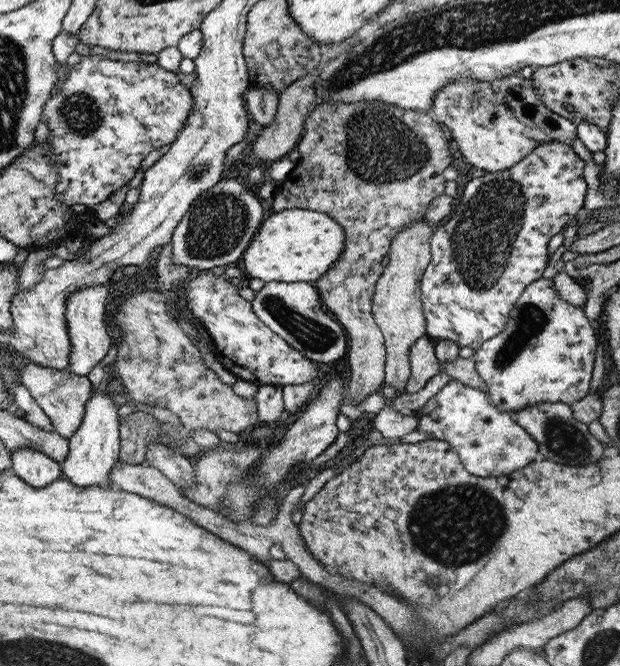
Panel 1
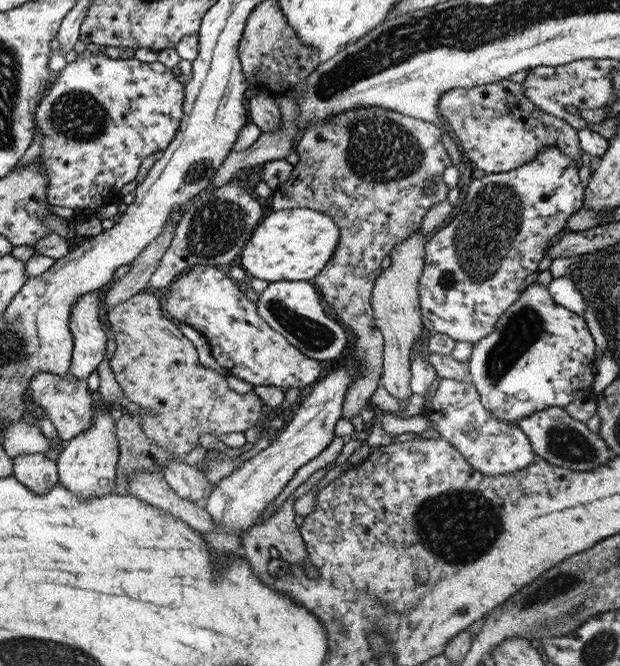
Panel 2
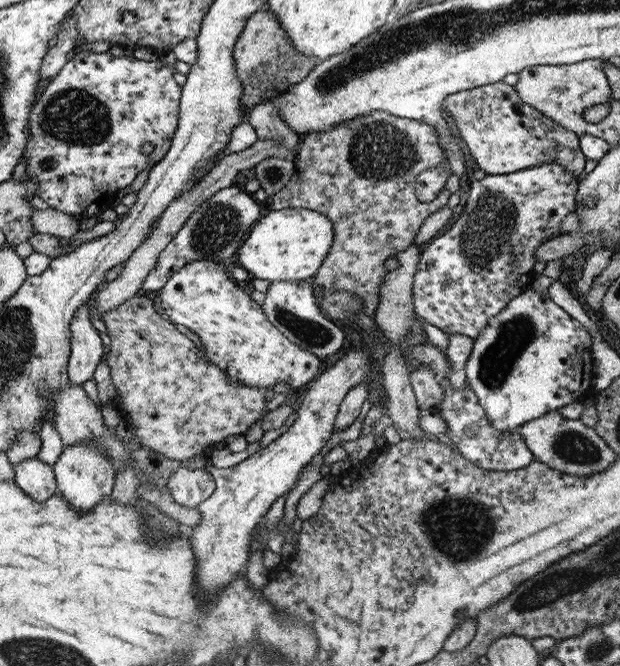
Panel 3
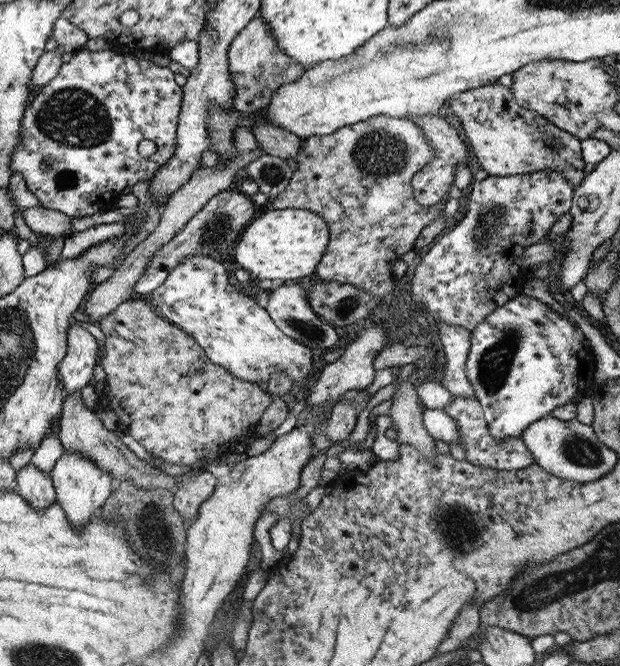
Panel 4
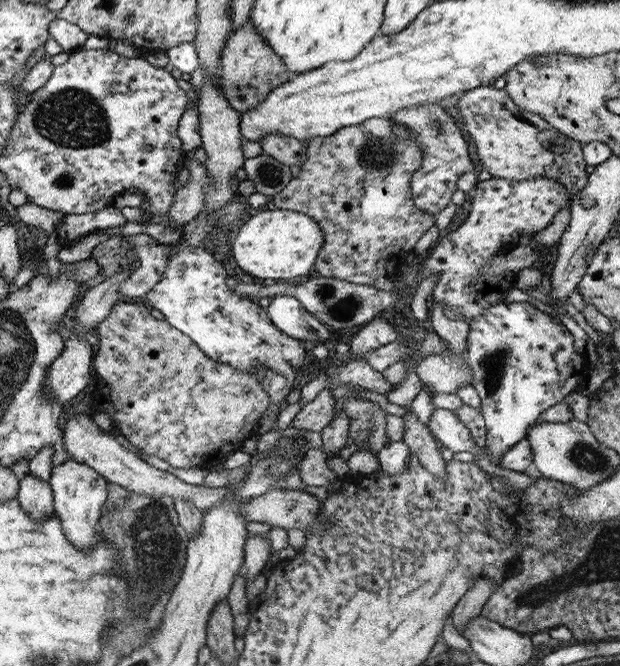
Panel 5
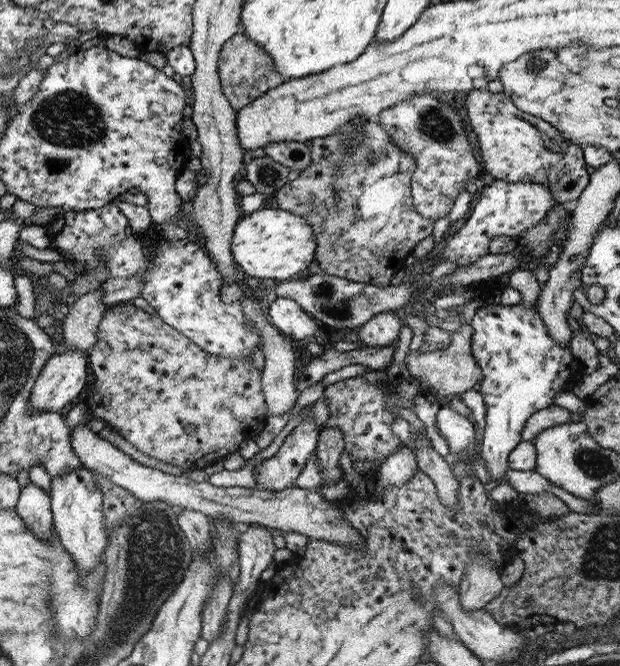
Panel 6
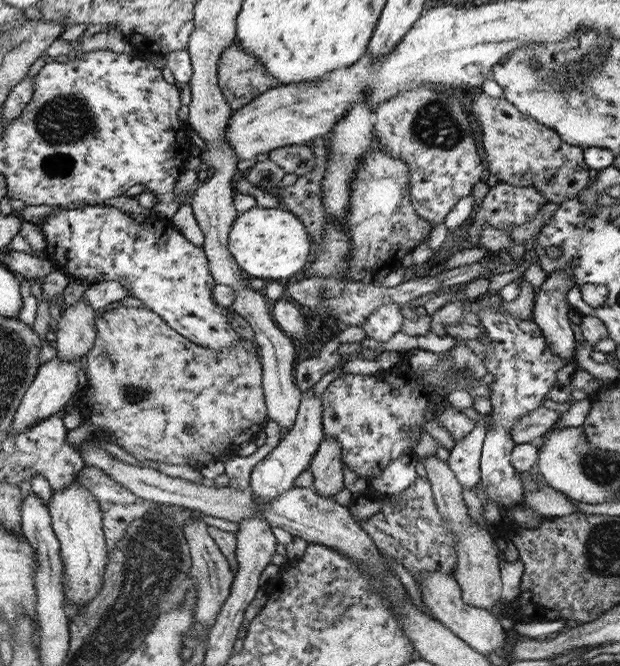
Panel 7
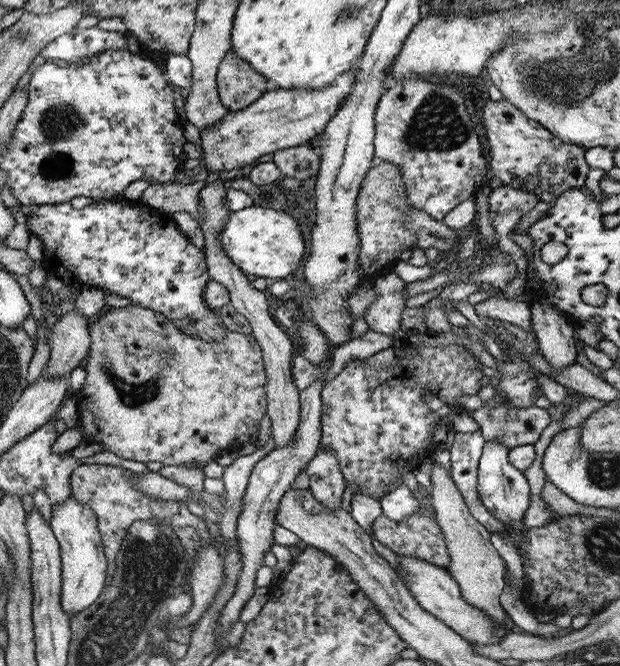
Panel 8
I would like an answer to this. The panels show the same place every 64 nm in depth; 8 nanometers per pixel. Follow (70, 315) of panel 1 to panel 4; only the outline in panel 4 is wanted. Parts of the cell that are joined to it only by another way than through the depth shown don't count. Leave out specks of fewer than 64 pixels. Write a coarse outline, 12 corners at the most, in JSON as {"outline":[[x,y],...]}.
{"outline":[[77,324],[57,363],[64,396],[91,380],[100,343]]}

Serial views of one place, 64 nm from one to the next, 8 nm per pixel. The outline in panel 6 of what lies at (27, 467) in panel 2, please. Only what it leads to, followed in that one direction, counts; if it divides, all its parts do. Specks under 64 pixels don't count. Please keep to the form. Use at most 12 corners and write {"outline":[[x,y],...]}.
{"outline":[[27,482],[17,516],[37,540],[51,538],[50,496]]}

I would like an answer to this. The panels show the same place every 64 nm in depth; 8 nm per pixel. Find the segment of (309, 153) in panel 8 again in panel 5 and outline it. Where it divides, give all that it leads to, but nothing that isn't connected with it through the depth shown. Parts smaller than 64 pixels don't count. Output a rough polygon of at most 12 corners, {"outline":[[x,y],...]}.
{"outline":[[267,134],[262,153],[285,166],[307,161],[306,146]]}

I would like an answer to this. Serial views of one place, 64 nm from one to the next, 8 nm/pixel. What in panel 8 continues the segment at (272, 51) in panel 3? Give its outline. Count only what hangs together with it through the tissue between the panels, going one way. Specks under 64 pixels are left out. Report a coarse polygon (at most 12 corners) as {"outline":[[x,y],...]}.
{"outline":[[229,50],[217,67],[219,103],[250,106],[270,88],[257,70]]}

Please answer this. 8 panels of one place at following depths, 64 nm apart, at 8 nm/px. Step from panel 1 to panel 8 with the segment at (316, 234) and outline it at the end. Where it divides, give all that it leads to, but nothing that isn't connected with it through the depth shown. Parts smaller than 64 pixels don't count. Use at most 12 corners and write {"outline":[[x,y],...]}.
{"outline":[[251,205],[219,231],[242,272],[283,279],[306,251],[296,216]]}

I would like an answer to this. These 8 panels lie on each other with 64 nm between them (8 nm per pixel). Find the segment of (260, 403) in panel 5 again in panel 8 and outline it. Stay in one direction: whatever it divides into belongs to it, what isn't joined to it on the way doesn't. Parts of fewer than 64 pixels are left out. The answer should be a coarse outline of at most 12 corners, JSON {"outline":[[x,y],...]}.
{"outline":[[139,305],[88,325],[81,442],[205,464],[266,414],[260,346]]}

